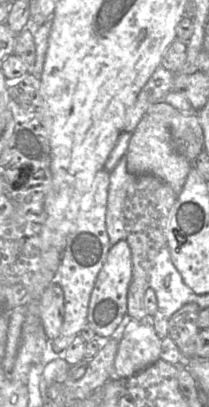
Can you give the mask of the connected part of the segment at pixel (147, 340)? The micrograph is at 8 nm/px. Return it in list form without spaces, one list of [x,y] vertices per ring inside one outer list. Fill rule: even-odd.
[[[127,319],[115,335],[119,341],[114,360],[113,376],[128,379],[160,359],[161,339],[150,322],[138,322]]]

